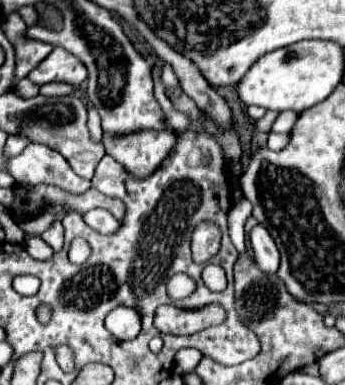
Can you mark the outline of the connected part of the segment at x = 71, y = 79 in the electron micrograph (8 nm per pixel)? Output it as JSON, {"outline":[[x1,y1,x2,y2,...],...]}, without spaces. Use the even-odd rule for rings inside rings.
{"outline":[[55,47,51,57,43,61,43,65,35,67,29,73,29,79,37,85,45,85,51,81,65,81,71,85,81,85,87,79,87,67,63,47]]}

